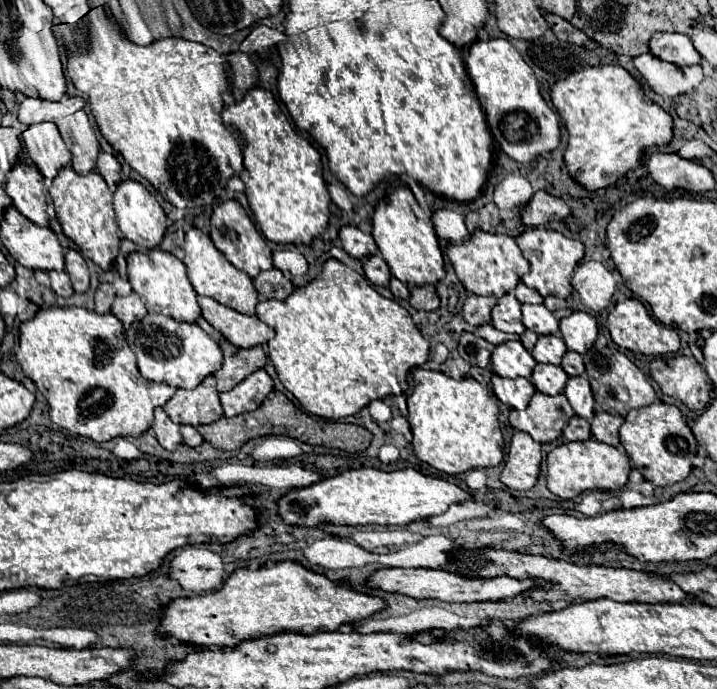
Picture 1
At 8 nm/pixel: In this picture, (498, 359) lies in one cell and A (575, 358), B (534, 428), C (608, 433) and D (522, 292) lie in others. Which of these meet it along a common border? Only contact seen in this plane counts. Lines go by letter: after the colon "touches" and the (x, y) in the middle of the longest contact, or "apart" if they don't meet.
A: apart
B: apart
C: apart
D: apart

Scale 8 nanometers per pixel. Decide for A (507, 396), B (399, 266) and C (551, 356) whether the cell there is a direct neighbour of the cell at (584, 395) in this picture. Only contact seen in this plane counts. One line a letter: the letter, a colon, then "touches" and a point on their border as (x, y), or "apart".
A: apart
B: apart
C: apart

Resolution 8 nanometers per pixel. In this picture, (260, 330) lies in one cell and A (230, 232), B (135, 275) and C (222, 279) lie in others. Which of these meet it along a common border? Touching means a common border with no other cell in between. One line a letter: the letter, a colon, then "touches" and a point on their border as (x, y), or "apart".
A: apart
B: touches (198, 305)
C: touches (225, 305)

